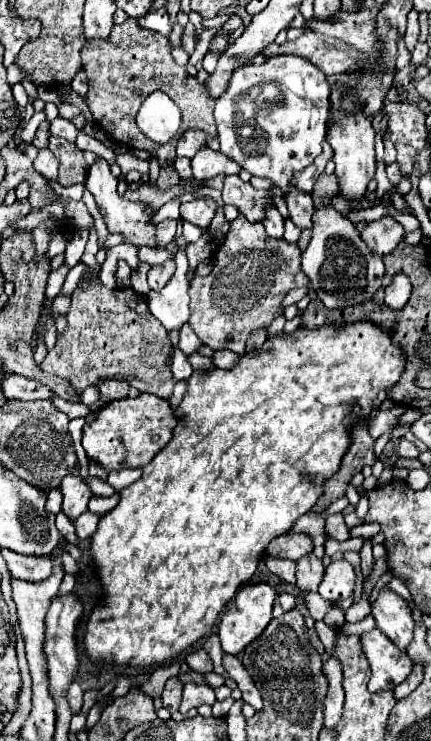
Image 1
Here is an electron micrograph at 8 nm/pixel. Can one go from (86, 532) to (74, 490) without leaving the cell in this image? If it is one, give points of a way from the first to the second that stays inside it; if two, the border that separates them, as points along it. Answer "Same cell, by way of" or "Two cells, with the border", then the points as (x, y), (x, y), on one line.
Two cells, with the border (75, 520), (78, 517), (80, 517), (82, 513), (85, 513), (89, 510)

